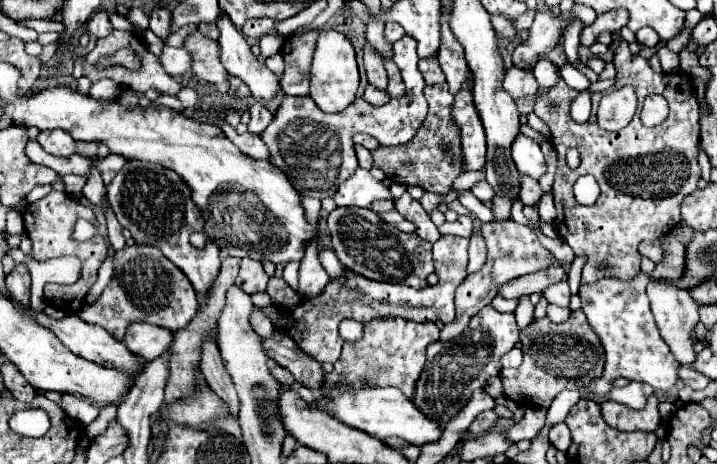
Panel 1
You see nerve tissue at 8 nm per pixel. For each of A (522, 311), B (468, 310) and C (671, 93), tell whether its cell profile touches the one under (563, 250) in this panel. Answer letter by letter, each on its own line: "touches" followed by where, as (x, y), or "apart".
A: apart
B: touches (547, 248)
C: touches (568, 245)

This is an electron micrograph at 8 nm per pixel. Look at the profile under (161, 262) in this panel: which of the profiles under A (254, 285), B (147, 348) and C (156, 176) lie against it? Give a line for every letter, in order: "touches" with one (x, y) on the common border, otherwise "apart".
A: apart
B: touches (150, 324)
C: touches (174, 264)

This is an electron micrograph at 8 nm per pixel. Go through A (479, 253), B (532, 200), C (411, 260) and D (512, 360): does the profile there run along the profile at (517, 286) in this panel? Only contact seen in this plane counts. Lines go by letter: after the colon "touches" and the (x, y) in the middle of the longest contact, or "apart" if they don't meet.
A: apart
B: apart
C: apart
D: apart

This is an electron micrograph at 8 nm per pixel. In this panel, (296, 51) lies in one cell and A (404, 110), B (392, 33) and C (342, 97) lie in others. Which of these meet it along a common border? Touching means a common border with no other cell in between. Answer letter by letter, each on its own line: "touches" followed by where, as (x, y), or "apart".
A: touches (296, 97)
B: apart
C: touches (311, 62)

